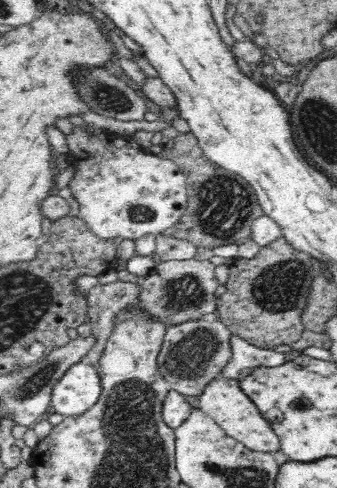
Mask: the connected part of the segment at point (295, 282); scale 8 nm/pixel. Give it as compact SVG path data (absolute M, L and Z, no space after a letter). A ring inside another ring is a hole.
M281 237L276 242L262 248L252 259L236 258L229 268L229 278L224 284L226 294L218 297L219 317L231 329L232 334L245 340L248 344L265 350L274 350L277 346L297 342L306 329L304 312L308 307L311 284L318 275L318 263L307 253L298 251ZM239 310L247 310L247 316L237 316Z

